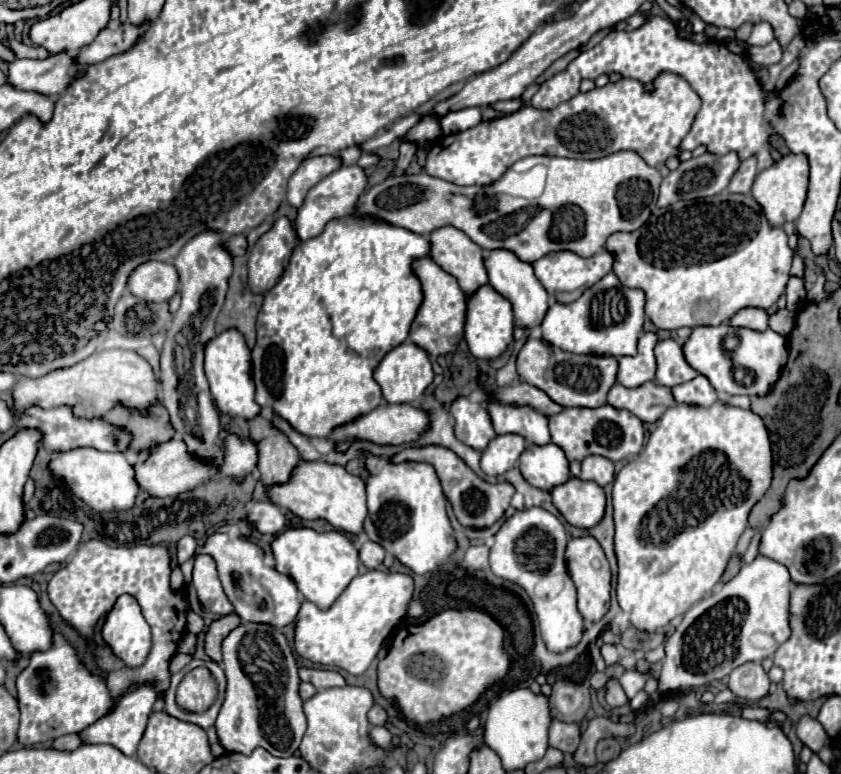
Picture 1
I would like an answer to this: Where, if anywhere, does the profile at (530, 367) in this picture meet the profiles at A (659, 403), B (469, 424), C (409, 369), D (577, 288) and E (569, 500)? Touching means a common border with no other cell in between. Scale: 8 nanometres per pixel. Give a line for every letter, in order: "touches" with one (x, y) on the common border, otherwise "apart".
A: touches (608, 392)
B: apart
C: apart
D: apart
E: apart

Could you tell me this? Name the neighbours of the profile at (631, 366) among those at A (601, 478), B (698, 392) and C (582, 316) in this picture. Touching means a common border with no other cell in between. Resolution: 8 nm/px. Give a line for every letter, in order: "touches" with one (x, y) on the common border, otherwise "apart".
A: apart
B: apart
C: touches (637, 347)

